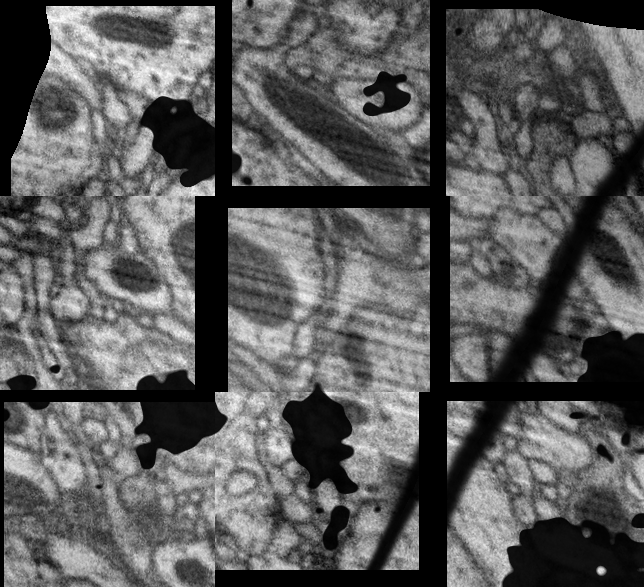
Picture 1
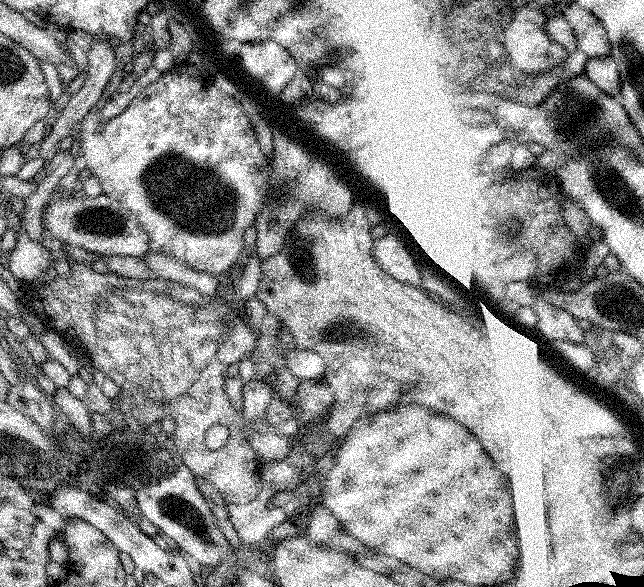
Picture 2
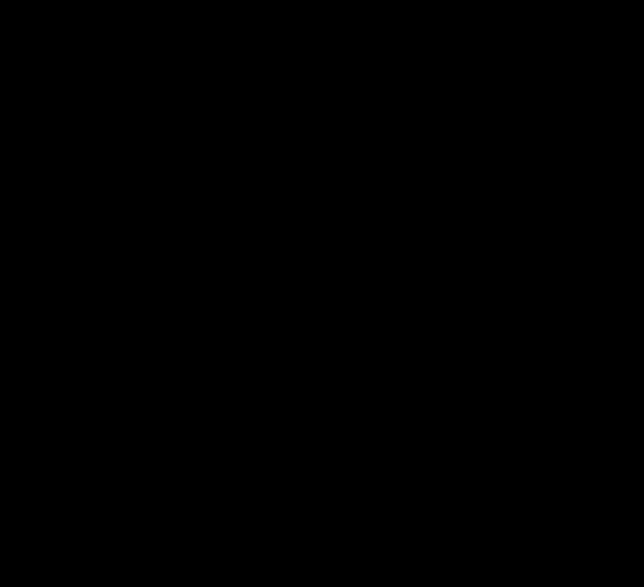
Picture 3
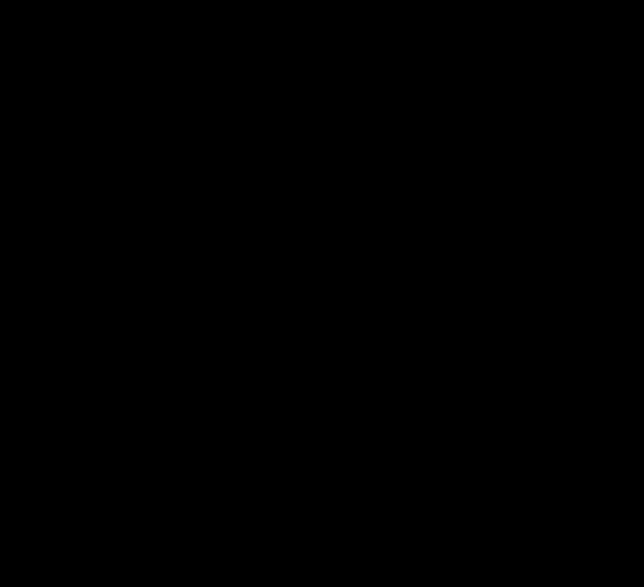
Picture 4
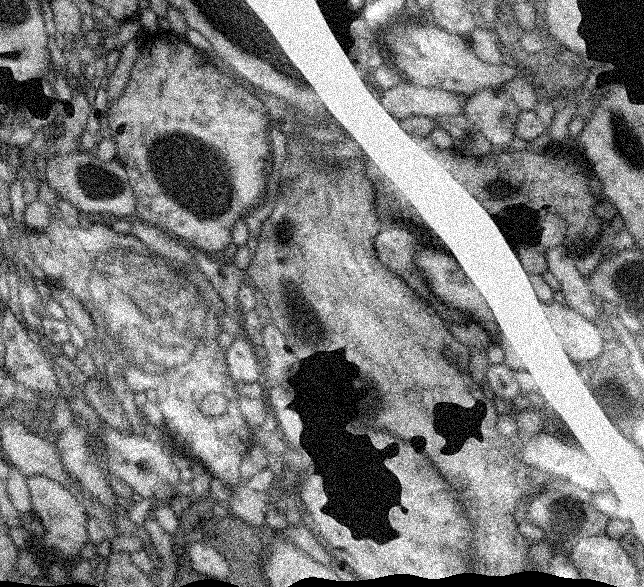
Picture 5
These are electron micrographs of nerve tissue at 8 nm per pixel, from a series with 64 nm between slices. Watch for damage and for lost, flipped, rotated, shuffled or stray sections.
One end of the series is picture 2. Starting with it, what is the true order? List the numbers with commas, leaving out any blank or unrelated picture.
2, 1, 5

